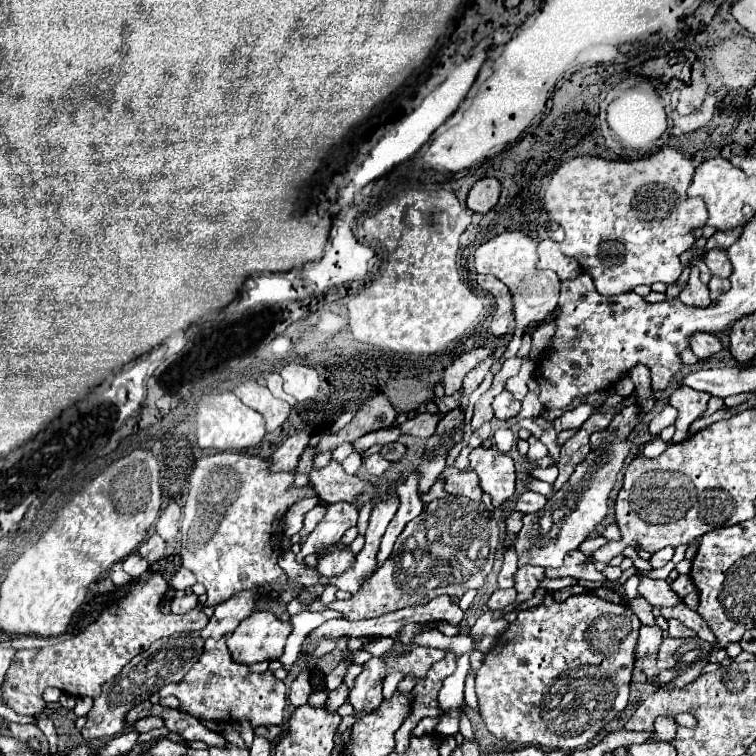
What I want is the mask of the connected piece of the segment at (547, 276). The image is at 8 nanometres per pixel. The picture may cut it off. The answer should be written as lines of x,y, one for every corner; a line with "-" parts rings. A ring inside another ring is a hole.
507,231
501,233
487,243
483,243
475,251
475,271
477,273
489,273
495,275
499,281
503,281
513,297
515,305
515,319
517,319
517,330
514,332
503,355
496,360
491,371
497,373
502,363
515,357
522,343
522,335
525,329
533,323
541,323
545,319
545,313
551,313
559,299
559,279
553,271
539,271
537,269
537,241
531,237
519,233
519,231

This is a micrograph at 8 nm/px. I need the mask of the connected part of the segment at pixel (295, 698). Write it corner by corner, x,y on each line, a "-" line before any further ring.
299,673
295,677
295,681
291,683
289,687
289,701
295,705
295,707
301,707
307,703
309,695
311,695
311,683
309,683
309,677
305,677
303,673

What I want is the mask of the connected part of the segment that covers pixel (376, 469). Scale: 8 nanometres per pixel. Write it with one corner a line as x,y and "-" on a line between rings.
373,453
373,455
363,457
363,467
365,467
367,473
379,477
379,475
383,475
391,467
391,463
387,459
383,459
379,453

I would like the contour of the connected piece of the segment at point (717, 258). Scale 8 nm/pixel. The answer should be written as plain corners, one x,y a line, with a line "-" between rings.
711,249
711,251
707,251
705,263
711,269
711,273
717,275
717,277
729,277
733,273
733,267
731,267
731,261
729,261
725,249

